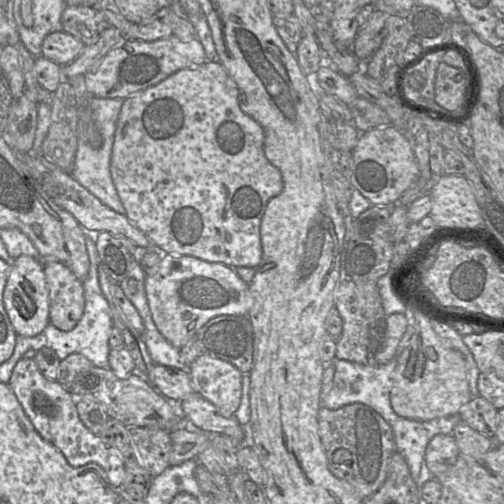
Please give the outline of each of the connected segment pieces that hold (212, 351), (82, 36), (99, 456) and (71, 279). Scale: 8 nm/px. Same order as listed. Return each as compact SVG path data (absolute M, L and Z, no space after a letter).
M221 315L210 319L196 333L202 353L250 373L254 362L254 329L248 315Z
M66 6L61 16L63 32L72 35L85 46L98 41L109 26L102 13L89 6Z
M33 358L20 359L7 383L35 430L47 442L58 448L72 467L96 463L106 472L108 481L118 488L125 480L126 470L120 454L93 434L80 420L75 398L57 381L45 378Z
M45 261L43 270L49 292L49 323L61 331L70 331L84 312L83 284L59 262Z

